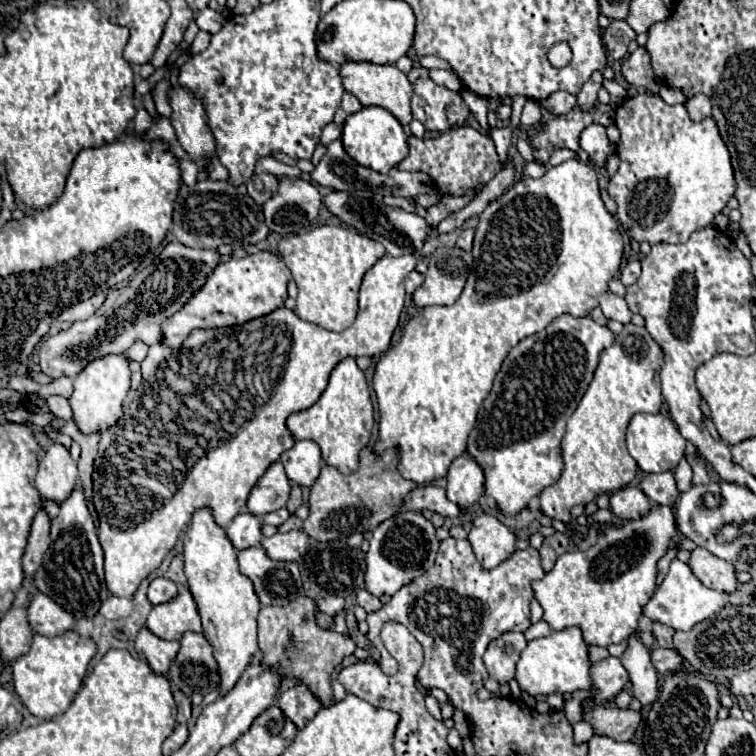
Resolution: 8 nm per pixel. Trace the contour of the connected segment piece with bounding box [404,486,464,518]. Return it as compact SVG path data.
M424 486L420 490L414 490L408 494L408 500L404 504L406 510L432 510L446 518L460 518L464 510L458 504L452 504L446 496L446 488L438 486Z

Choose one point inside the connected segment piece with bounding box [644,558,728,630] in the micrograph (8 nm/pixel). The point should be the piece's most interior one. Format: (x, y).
(682, 600)

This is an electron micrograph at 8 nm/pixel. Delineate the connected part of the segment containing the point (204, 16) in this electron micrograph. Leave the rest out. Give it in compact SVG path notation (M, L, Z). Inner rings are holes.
M206 8L206 10L202 10L200 14L196 14L196 22L198 22L198 26L200 26L200 30L206 30L206 32L210 32L210 34L216 34L220 28L222 28L222 16L220 16L220 12L214 12L214 10L210 10L210 8Z

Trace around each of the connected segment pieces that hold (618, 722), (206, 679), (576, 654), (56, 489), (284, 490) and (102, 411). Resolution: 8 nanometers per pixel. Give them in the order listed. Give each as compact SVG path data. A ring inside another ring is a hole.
M596 706L584 718L596 728L596 734L606 734L618 742L630 740L642 722L642 714L638 710L620 710L620 708L604 708Z
M186 632L182 646L168 672L170 682L174 682L184 694L210 694L220 686L218 664L212 654L212 646L204 634Z
M574 626L574 628L564 628L560 632L552 632L550 636L544 638L530 640L516 664L516 680L520 688L524 688L530 696L588 690L592 686L590 666L592 662L588 656L588 644L584 642L582 630Z
M52 442L46 454L40 458L38 474L36 474L36 488L44 496L44 500L62 502L70 496L78 480L78 468L72 460L68 448L58 442Z
M274 462L264 472L260 482L252 488L246 508L256 516L276 512L286 506L288 496L290 496L290 488L292 488L292 484L284 472L284 466L280 462Z
M108 354L100 360L92 360L76 378L74 394L70 396L70 406L74 412L74 422L86 434L96 430L106 430L116 424L122 416L122 402L130 390L130 366L124 354Z

